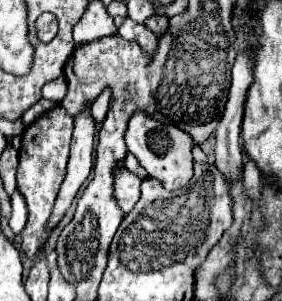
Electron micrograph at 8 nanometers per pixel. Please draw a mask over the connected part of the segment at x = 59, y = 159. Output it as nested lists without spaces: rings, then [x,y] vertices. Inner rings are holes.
[[[55,105],[53,109],[45,111],[37,121],[33,121],[21,135],[17,189],[25,197],[29,209],[27,225],[21,231],[21,249],[27,257],[35,257],[41,249],[41,239],[49,237],[49,231],[45,231],[45,223],[49,223],[49,215],[53,211],[53,199],[57,199],[61,179],[65,179],[65,163],[69,159],[71,133],[73,133],[73,117],[65,111],[63,105]]]

